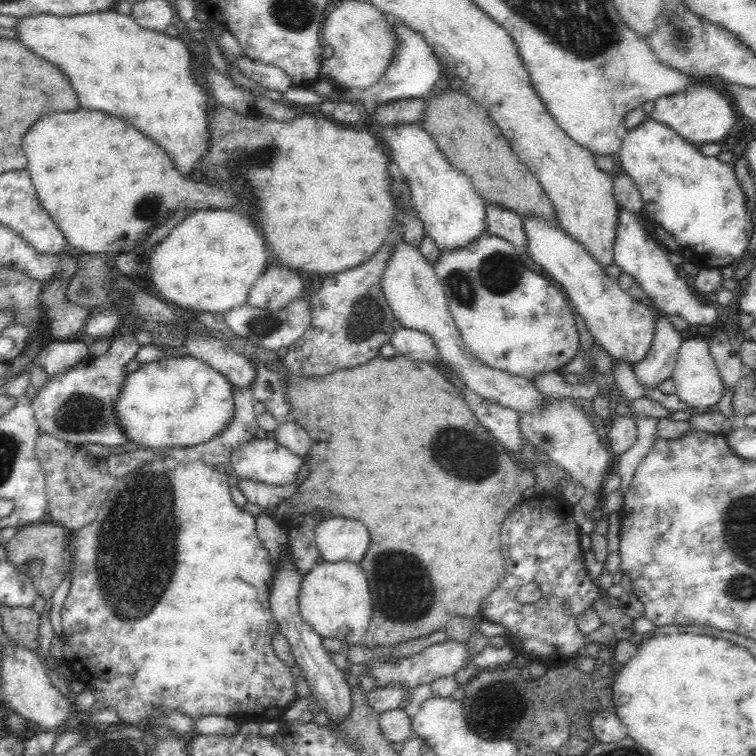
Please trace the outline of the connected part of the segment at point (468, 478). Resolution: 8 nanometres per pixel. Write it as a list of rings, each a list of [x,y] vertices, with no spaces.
[[[378,354],[364,364],[336,370],[324,377],[289,379],[285,395],[289,396],[294,420],[309,434],[311,440],[309,451],[305,456],[306,463],[309,465],[309,475],[304,483],[288,497],[288,500],[283,500],[280,506],[276,506],[273,518],[282,522],[282,520],[297,518],[298,514],[314,514],[321,509],[332,514],[332,517],[357,519],[369,529],[370,546],[366,551],[366,558],[360,560],[359,565],[364,570],[363,573],[368,581],[372,618],[362,643],[368,646],[396,646],[404,641],[440,630],[453,616],[465,616],[472,619],[474,615],[480,613],[479,608],[483,598],[498,586],[506,574],[504,557],[500,551],[502,524],[516,506],[526,500],[527,495],[531,492],[530,486],[536,484],[531,471],[518,467],[518,460],[508,454],[506,449],[488,432],[488,429],[474,416],[464,397],[454,388],[453,384],[442,378],[430,362],[415,361],[400,354],[394,354],[390,358],[382,358]]]

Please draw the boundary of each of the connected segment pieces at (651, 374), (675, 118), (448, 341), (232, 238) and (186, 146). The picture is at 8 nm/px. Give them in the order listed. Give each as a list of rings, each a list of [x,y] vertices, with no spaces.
[[[664,312],[655,320],[655,333],[642,360],[633,363],[637,380],[644,388],[656,388],[664,380],[672,376],[678,350],[684,338],[676,326],[666,317]]]
[[[703,81],[688,88],[686,92],[662,96],[654,100],[654,108],[651,117],[658,122],[663,122],[679,134],[686,142],[697,146],[708,145],[714,140],[724,140],[734,124],[735,106],[733,101],[720,88],[713,84],[705,84]]]
[[[404,236],[396,237],[396,240],[392,242],[388,266],[384,268],[380,283],[382,295],[388,301],[388,307],[392,310],[394,318],[400,326],[427,334],[439,354],[439,360],[472,391],[485,399],[496,404],[506,405],[519,413],[531,411],[543,403],[544,394],[537,391],[531,380],[524,376],[489,368],[486,363],[472,355],[472,351],[464,345],[464,337],[460,335],[456,319],[451,314],[446,294],[433,264],[430,263],[430,260],[425,259],[418,246],[411,246]]]
[[[232,209],[191,212],[170,230],[164,240],[147,252],[143,261],[148,266],[148,276],[164,302],[170,302],[173,307],[221,314],[246,304],[250,288],[266,271],[270,261],[266,258],[265,242],[260,238],[258,230],[252,226],[248,216],[238,212]]]
[[[116,10],[70,16],[28,15],[18,17],[13,28],[18,42],[42,60],[56,64],[66,74],[82,108],[118,116],[158,142],[180,173],[186,175],[194,170],[196,160],[205,153],[208,144],[207,108],[211,102],[193,79],[193,58],[188,51],[186,37],[170,37],[164,31],[142,28],[130,15]]]

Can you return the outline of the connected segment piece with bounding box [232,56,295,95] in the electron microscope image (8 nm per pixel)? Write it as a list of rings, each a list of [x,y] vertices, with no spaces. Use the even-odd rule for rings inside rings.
[[[248,57],[233,58],[234,63],[252,78],[252,80],[270,88],[270,90],[277,90],[285,95],[288,95],[291,88],[294,88],[293,77],[284,72],[281,68],[260,64],[250,60]]]

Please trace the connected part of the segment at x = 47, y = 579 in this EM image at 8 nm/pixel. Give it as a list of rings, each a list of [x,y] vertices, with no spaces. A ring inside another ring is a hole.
[[[43,521],[36,524],[30,524],[28,526],[18,529],[16,535],[11,538],[7,543],[3,544],[5,548],[7,558],[5,565],[10,567],[16,567],[20,572],[27,574],[34,582],[35,589],[37,590],[37,596],[47,600],[50,599],[56,589],[63,581],[63,557],[62,554],[66,550],[67,531],[62,525],[51,521]],[[32,568],[38,568],[38,574],[32,572]]]

